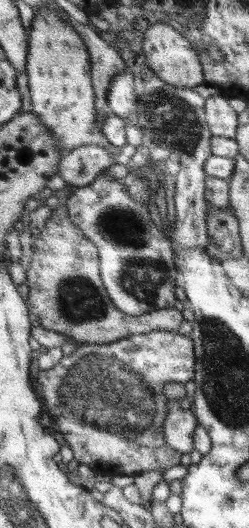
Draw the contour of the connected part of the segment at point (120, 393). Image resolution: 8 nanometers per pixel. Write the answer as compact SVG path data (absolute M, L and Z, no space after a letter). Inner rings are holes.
M155 330L132 334L104 344L78 344L76 350L48 370L38 371L35 385L45 400L47 412L73 450L79 464L86 464L99 474L139 475L146 471L162 470L180 465L181 454L166 445L162 435L168 408L164 408L162 391L166 382L186 383L195 375L195 352L192 339L172 331Z

